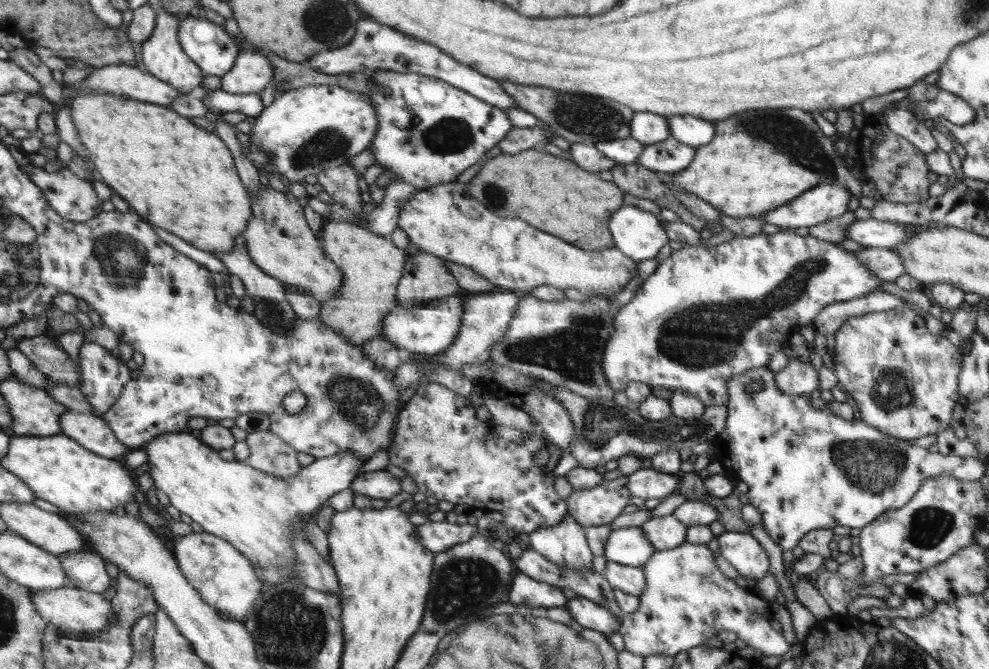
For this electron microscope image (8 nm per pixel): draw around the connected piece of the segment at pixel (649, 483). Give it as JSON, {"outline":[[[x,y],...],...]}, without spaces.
{"outline":[[[652,467],[640,468],[627,477],[627,486],[631,494],[644,500],[667,497],[680,482],[680,475],[662,473]]]}

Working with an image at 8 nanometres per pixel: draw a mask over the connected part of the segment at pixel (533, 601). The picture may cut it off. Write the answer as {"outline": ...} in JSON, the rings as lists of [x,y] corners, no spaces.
{"outline":[[[518,573],[509,593],[509,602],[531,608],[560,608],[569,604],[569,594],[549,583]]]}

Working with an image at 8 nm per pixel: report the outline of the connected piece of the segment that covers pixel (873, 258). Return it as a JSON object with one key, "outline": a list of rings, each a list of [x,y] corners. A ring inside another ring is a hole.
{"outline":[[[864,247],[855,252],[857,259],[880,280],[895,282],[905,272],[901,258],[893,249],[886,247]]]}

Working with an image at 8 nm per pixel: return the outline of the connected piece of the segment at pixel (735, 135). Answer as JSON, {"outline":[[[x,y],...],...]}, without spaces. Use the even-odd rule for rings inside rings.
{"outline":[[[746,110],[716,121],[715,129],[712,140],[696,148],[692,162],[682,172],[672,174],[672,181],[684,193],[710,202],[721,214],[732,218],[760,217],[822,184],[844,186],[859,200],[863,196],[862,180],[855,177],[849,163],[836,152],[832,137],[824,135],[804,110]]]}

